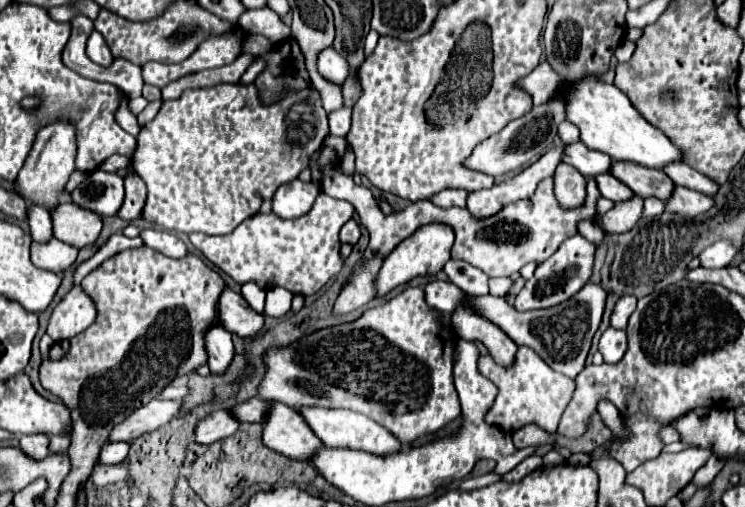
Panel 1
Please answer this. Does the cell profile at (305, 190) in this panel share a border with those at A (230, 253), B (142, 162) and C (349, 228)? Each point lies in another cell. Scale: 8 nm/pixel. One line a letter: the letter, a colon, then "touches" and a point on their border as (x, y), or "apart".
A: touches (300, 215)
B: touches (283, 183)
C: apart

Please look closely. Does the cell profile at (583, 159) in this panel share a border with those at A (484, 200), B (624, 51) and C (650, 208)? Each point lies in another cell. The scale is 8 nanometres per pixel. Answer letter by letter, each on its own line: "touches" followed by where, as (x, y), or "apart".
A: touches (561, 153)
B: apart
C: apart

